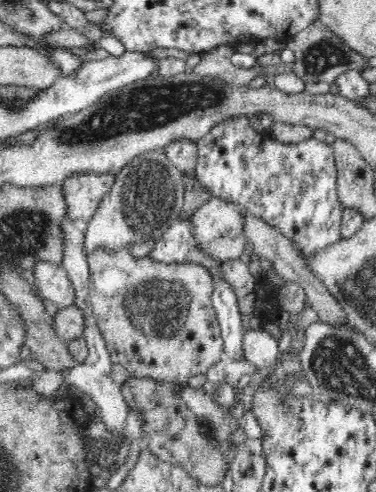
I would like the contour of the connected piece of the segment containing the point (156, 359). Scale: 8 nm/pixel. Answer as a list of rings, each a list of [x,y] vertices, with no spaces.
[[[129,246],[121,250],[97,248],[87,254],[89,304],[104,338],[111,363],[121,364],[133,377],[151,377],[153,382],[186,384],[190,376],[206,374],[221,361],[224,351],[221,327],[212,303],[213,277],[197,263],[163,263],[149,256],[131,256]]]

